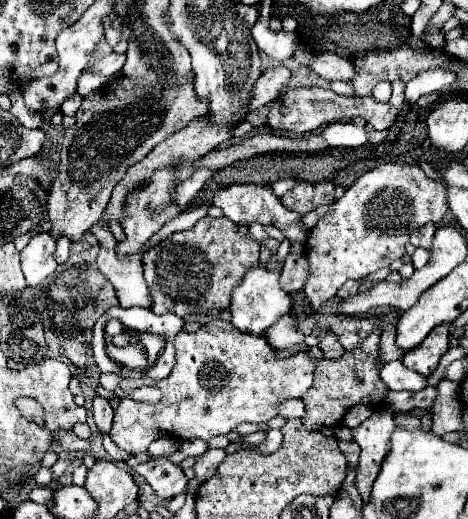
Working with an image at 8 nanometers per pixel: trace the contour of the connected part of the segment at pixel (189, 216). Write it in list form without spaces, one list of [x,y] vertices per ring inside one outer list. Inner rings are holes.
[[[199,206],[199,208],[195,208],[195,210],[185,210],[185,212],[181,212],[175,220],[171,220],[171,222],[167,222],[167,224],[163,226],[163,230],[159,232],[159,236],[153,236],[151,246],[159,244],[161,240],[165,240],[167,236],[171,236],[171,234],[175,234],[175,232],[181,232],[181,230],[189,230],[189,228],[193,228],[195,222],[197,222],[199,218],[207,216],[207,208],[209,208],[209,206]]]

